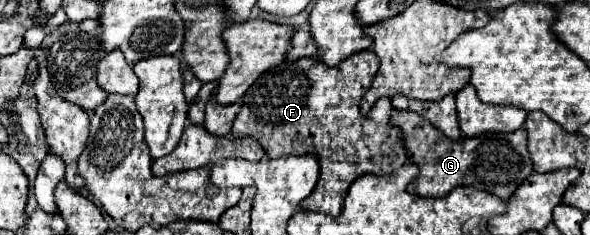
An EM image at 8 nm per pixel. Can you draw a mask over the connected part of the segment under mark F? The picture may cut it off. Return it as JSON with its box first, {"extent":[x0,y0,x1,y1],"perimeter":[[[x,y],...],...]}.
{"extent":[233,49,405,215],"perimeter":[[[365,49],[359,51],[347,59],[343,59],[339,65],[329,67],[317,57],[301,57],[295,61],[285,61],[269,71],[265,71],[243,95],[243,107],[239,115],[233,121],[233,135],[235,137],[255,137],[265,153],[273,157],[285,157],[285,155],[301,155],[301,153],[315,153],[319,155],[321,165],[321,177],[317,181],[317,187],[313,193],[301,201],[301,209],[307,211],[323,211],[329,215],[337,215],[343,207],[343,199],[347,195],[349,185],[367,173],[373,175],[387,175],[397,171],[405,161],[405,147],[401,147],[401,131],[389,123],[391,119],[391,99],[381,97],[375,107],[369,111],[369,115],[359,113],[359,101],[363,97],[363,91],[371,87],[371,79],[375,77],[379,67],[379,59],[373,51]]]}

